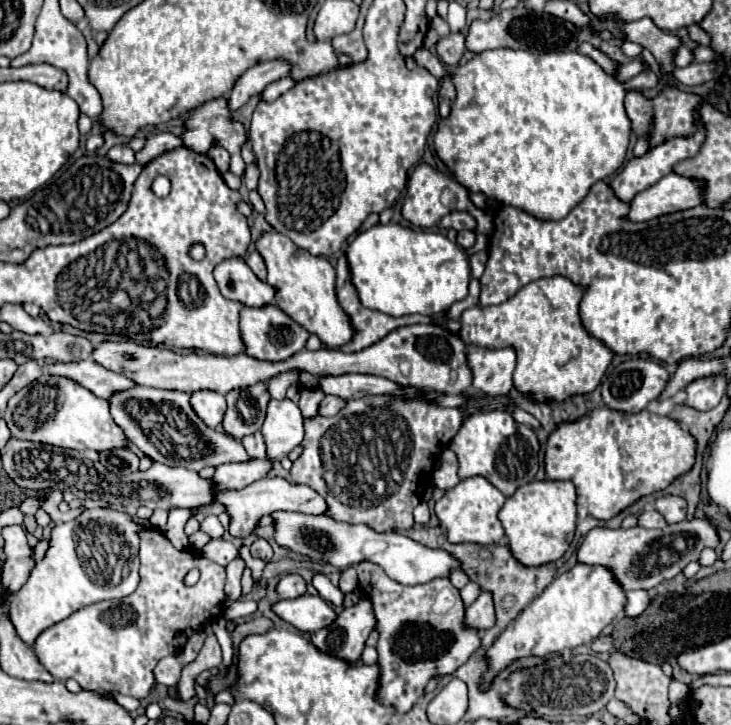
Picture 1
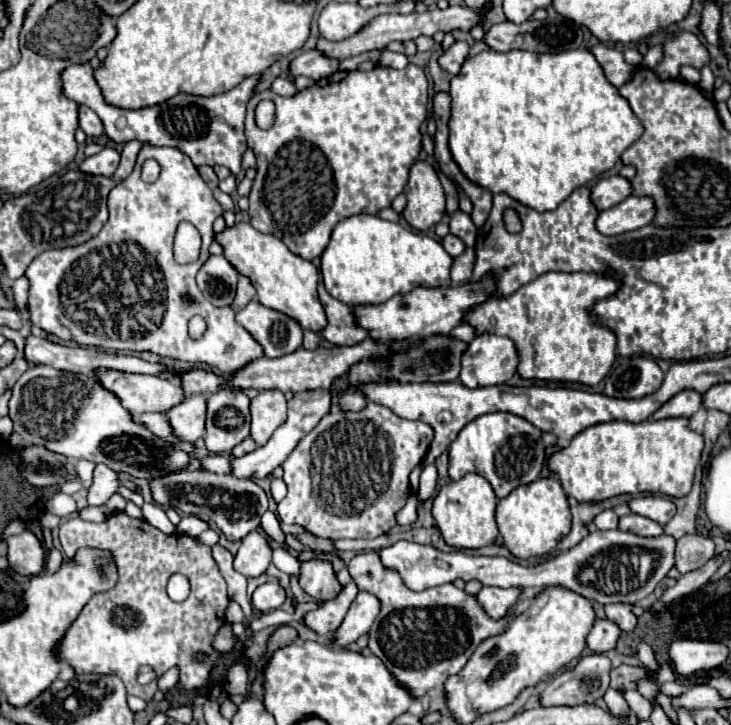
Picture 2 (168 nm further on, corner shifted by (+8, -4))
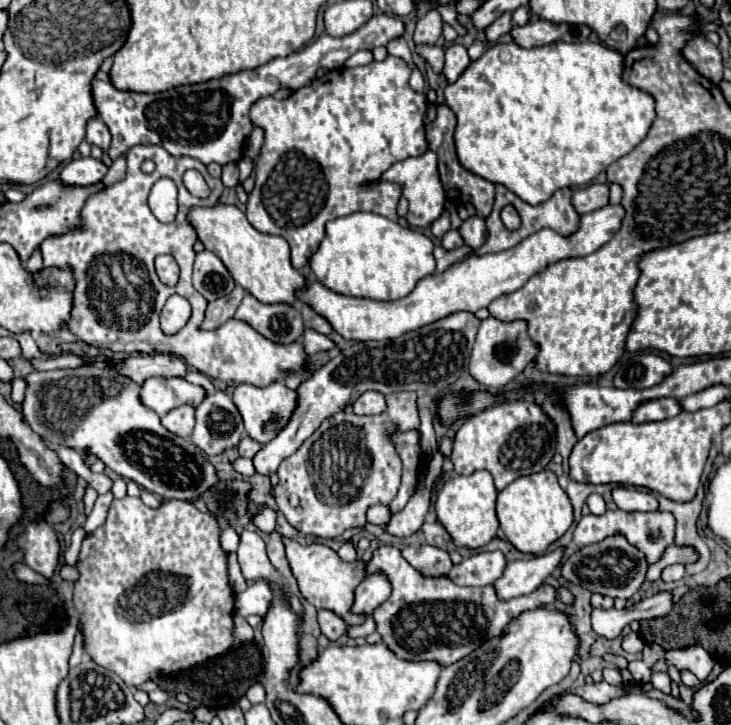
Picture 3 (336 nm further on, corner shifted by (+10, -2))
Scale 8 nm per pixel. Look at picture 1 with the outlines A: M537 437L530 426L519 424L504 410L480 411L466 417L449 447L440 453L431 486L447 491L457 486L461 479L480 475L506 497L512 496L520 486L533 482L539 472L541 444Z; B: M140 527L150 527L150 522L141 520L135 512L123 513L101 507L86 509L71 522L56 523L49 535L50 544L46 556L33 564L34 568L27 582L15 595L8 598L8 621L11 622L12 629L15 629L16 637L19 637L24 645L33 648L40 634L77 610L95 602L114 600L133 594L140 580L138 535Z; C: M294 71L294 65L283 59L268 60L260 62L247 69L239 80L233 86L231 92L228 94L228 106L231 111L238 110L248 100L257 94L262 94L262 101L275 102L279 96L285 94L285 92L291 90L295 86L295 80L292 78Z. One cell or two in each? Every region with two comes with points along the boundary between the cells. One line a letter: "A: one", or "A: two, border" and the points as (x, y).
A: two, border (449, 446), (457, 458), (457, 474), (461, 478)
B: one
C: two, border (291, 77), (286, 76), (276, 79), (262, 93)

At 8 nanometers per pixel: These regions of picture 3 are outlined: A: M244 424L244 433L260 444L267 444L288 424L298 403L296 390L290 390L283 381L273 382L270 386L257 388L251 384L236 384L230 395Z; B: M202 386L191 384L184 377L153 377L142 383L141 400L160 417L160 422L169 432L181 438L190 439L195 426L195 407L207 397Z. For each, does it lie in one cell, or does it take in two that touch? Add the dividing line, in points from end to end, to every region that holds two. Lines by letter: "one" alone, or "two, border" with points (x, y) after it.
A: one
B: two, border (194, 407), (185, 403), (174, 407), (160, 417)

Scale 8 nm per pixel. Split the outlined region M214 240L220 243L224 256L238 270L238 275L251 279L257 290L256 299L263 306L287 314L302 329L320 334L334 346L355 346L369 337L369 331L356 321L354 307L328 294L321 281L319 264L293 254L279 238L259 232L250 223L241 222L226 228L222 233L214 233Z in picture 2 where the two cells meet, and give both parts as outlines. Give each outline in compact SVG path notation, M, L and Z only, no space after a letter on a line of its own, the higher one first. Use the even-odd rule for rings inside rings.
M236 223L222 233L214 233L214 240L224 249L224 256L238 270L238 275L251 279L257 290L256 299L271 310L287 314L302 329L322 334L327 327L323 304L319 301L318 282L321 280L319 264L293 254L283 241L271 234L263 234L250 223Z
M321 280L318 282L318 295L328 323L320 337L339 347L355 346L369 337L369 331L356 321L354 307L343 304L328 294Z

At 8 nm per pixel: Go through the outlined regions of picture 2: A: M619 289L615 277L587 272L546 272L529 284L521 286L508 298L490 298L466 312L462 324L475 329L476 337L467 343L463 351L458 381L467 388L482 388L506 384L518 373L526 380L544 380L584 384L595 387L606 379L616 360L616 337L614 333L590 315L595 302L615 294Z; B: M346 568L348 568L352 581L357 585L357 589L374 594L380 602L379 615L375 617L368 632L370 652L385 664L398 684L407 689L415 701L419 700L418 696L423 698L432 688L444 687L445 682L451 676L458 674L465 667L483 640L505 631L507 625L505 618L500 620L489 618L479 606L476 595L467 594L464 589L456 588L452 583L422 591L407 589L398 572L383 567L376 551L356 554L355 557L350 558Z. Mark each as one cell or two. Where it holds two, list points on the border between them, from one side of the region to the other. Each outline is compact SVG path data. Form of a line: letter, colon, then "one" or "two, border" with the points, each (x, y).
A: two, border (476, 336), (481, 333), (493, 333), (508, 337), (517, 351), (516, 372)
B: one

